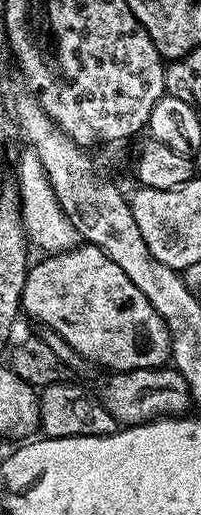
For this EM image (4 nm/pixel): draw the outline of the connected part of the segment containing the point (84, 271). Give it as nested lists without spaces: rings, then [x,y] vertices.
[[[79,243],[76,248],[69,248],[66,252],[56,252],[46,254],[41,257],[43,260],[38,265],[31,267],[26,273],[26,281],[24,282],[24,294],[22,295],[21,311],[26,312],[34,319],[34,322],[48,326],[52,330],[56,330],[56,334],[60,334],[60,338],[64,338],[64,342],[68,342],[68,346],[72,346],[72,350],[80,350],[80,354],[91,365],[100,364],[110,372],[131,372],[132,370],[140,370],[141,368],[161,368],[171,359],[169,331],[165,326],[164,319],[152,308],[152,303],[128,280],[128,275],[111,258],[105,254],[104,250],[98,249],[95,245],[89,243]]]

